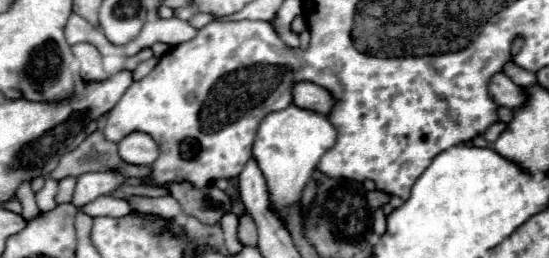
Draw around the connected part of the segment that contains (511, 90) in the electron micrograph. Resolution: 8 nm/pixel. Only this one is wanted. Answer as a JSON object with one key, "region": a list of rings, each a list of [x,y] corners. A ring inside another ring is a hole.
{"region":[[[496,74],[492,80],[490,80],[490,96],[500,104],[500,106],[506,106],[506,108],[520,108],[526,104],[528,100],[528,94],[522,86],[514,84],[506,74]]]}

